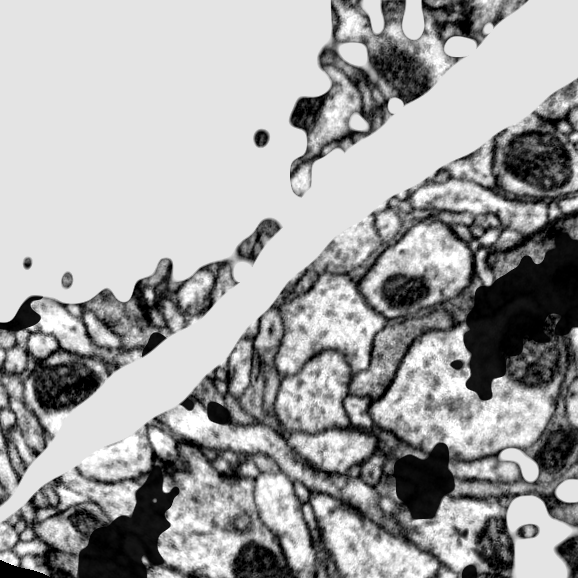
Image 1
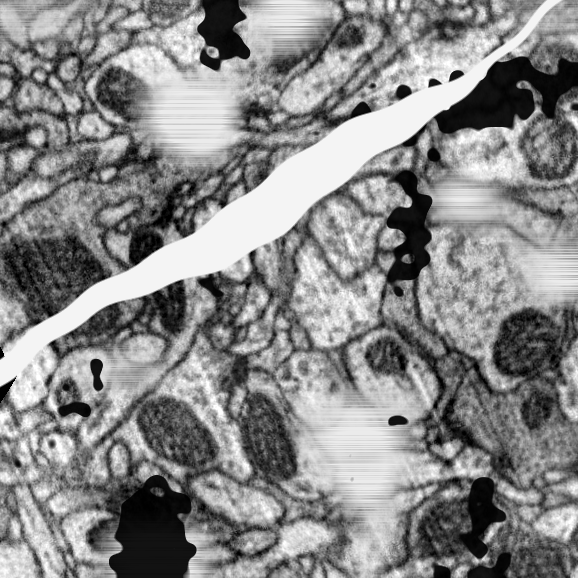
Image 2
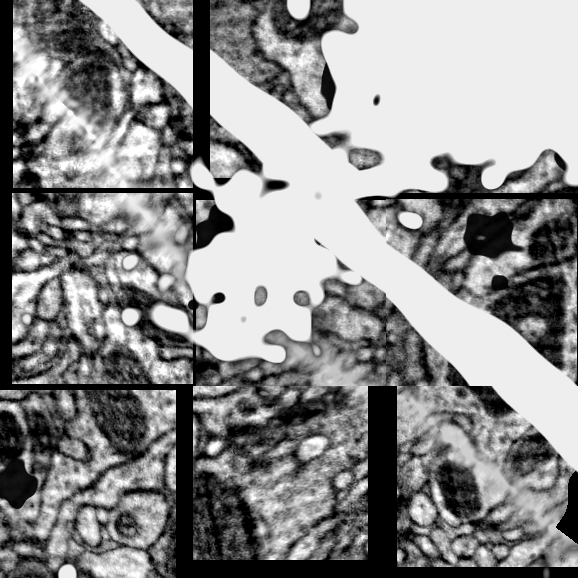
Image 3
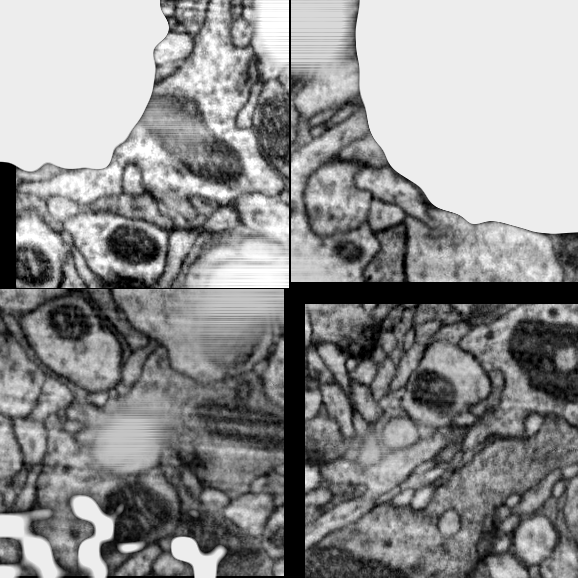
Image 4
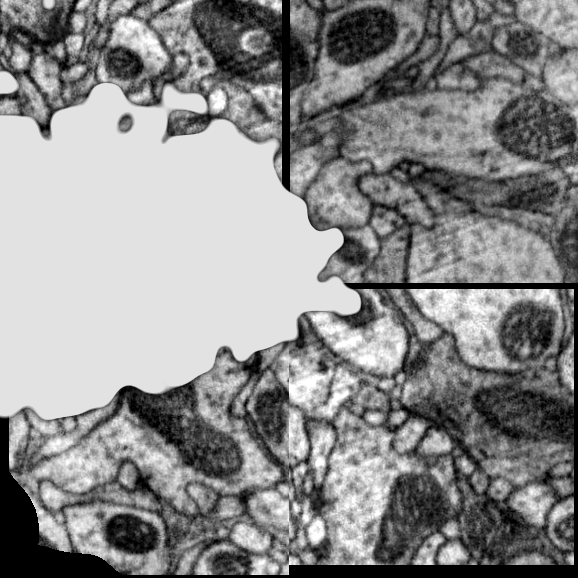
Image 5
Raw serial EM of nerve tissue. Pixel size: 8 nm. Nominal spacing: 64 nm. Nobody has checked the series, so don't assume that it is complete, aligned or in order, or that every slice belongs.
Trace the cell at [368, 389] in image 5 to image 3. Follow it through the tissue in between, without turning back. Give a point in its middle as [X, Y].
[164, 183]

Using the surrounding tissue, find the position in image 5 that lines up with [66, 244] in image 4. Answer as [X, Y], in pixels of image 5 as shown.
[60, 531]

